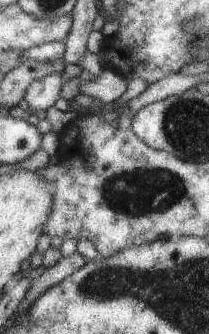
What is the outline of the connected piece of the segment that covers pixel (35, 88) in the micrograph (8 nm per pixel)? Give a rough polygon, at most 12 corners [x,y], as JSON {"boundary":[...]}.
{"boundary":[[60,74],[36,79],[25,90],[29,112],[47,109],[59,98]]}

